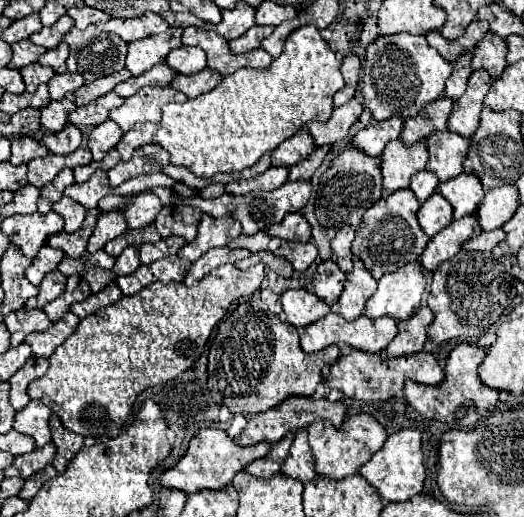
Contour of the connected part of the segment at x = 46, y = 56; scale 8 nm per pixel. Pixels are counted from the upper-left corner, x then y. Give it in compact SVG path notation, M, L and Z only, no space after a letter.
M61 41L59 47L49 49L47 53L43 53L43 55L39 57L39 63L41 63L41 65L49 65L49 67L53 67L55 73L65 73L65 71L67 71L67 67L65 67L65 59L67 59L67 55L69 55L69 47L67 47L65 41Z

